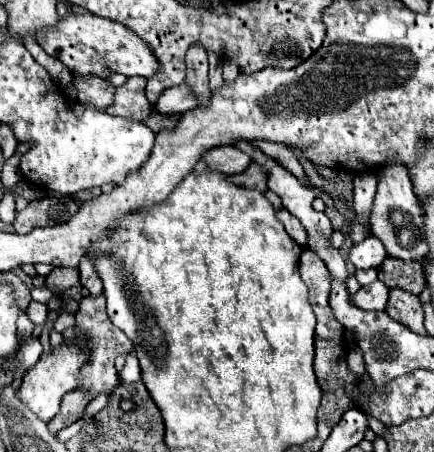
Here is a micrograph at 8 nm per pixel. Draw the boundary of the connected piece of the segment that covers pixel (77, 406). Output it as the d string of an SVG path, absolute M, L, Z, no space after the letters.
M79 390L67 392L67 394L63 396L59 414L49 422L49 430L51 430L53 434L57 434L59 430L75 424L79 418L83 418L85 406L87 406L87 396L83 396L83 392L79 392Z

